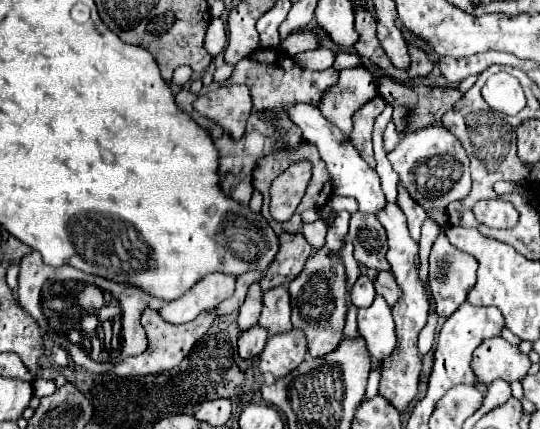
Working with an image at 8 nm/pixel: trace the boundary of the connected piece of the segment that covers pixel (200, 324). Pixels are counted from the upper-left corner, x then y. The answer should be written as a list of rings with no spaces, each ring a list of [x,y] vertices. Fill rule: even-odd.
[[[147,308],[143,312],[143,316],[141,316],[141,324],[143,324],[143,328],[147,332],[149,348],[143,354],[127,358],[121,364],[117,364],[113,368],[113,372],[117,376],[123,376],[123,378],[137,378],[137,376],[147,376],[147,374],[159,374],[163,370],[169,370],[173,366],[177,366],[183,360],[183,356],[193,348],[193,344],[209,330],[209,326],[211,326],[213,320],[215,320],[215,314],[203,312],[193,322],[187,322],[187,324],[169,324],[169,322],[161,320],[161,316],[155,310]]]

